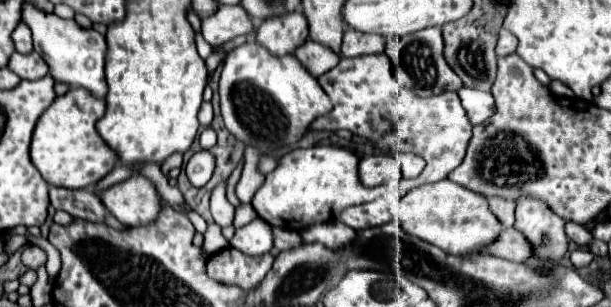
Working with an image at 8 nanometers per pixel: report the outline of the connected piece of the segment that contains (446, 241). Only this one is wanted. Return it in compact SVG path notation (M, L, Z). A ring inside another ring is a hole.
M442 179L438 183L420 185L408 191L394 207L392 207L392 221L400 223L404 231L412 237L418 237L426 243L432 243L446 253L466 255L466 253L480 253L484 245L494 241L498 233L504 229L498 219L488 209L488 199L452 183L450 179Z

